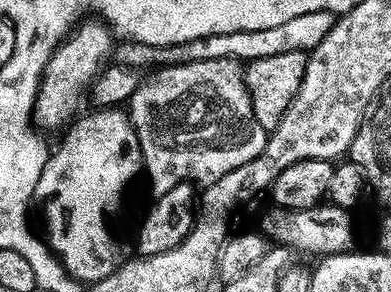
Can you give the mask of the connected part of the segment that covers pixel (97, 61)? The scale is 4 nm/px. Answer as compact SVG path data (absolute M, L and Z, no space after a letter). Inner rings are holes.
M87 19L76 24L75 28L53 51L43 69L35 100L34 124L43 131L59 128L62 130L64 127L70 126L80 116L81 110L84 108L84 106L82 107L83 101L85 105L85 94L95 84L95 78L103 72L112 53L113 34L102 21Z

